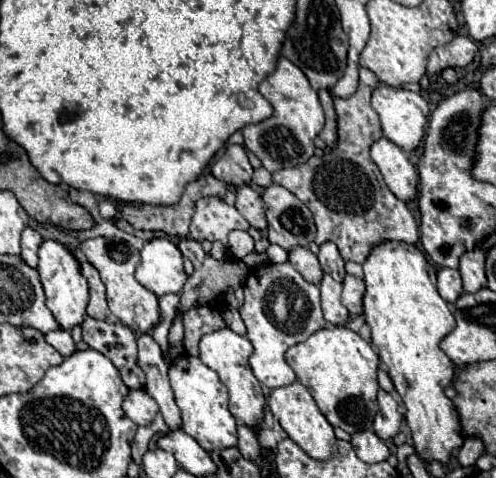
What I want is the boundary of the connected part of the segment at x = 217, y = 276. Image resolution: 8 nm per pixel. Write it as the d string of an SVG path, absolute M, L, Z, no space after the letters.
M183 239L179 241L179 249L184 258L189 259L194 267L194 272L187 283L185 283L185 289L181 293L181 303L177 307L179 313L185 313L189 311L191 307L199 307L199 305L213 305L213 303L219 303L223 297L225 297L225 291L229 287L235 287L235 285L243 285L245 283L245 277L247 277L247 265L243 261L235 261L235 259L223 259L223 261L217 261L213 259L211 255L205 255L202 245L199 241L193 239Z

